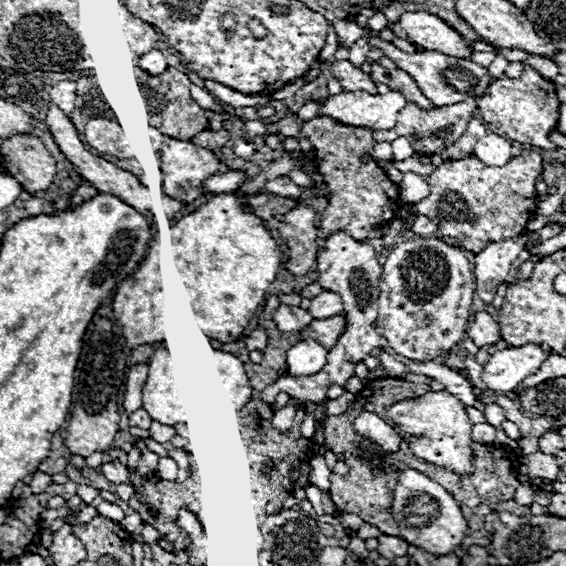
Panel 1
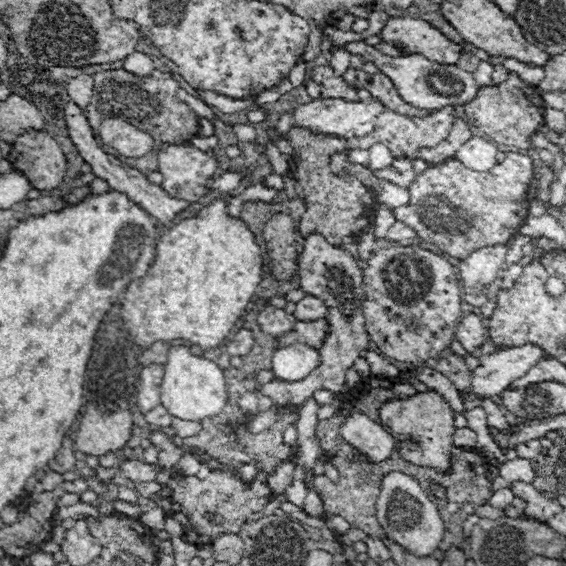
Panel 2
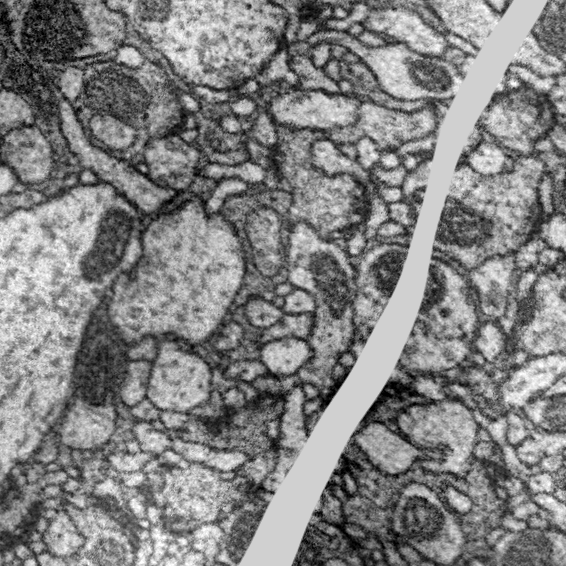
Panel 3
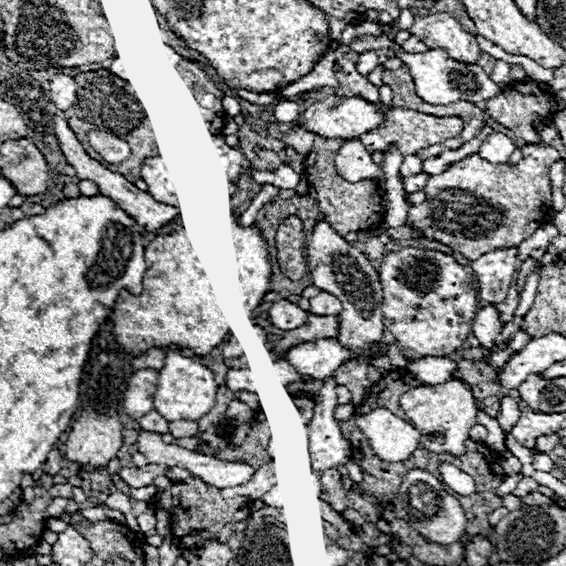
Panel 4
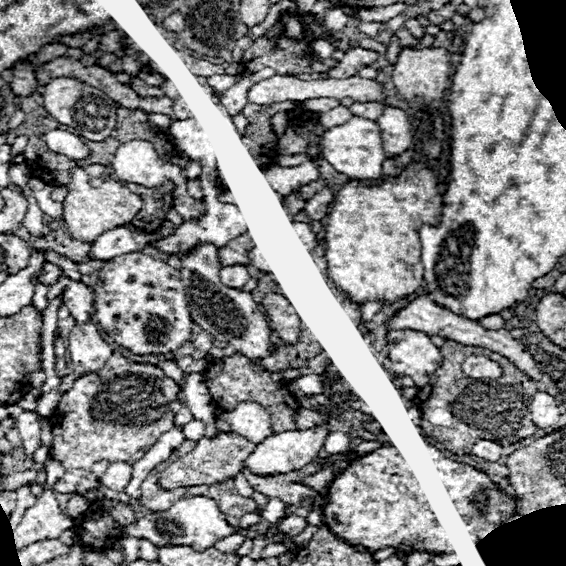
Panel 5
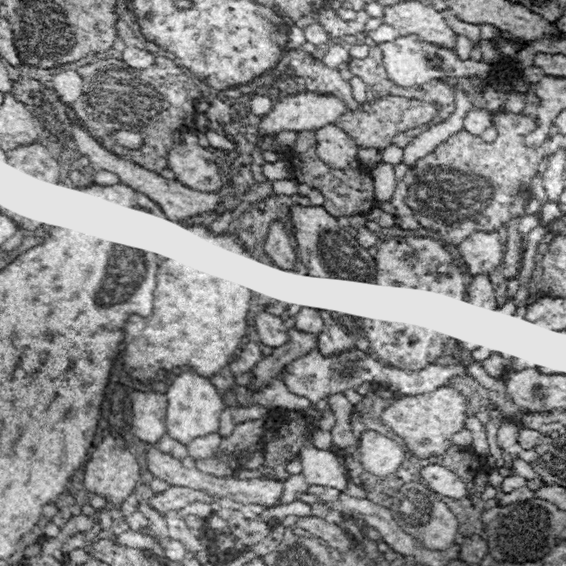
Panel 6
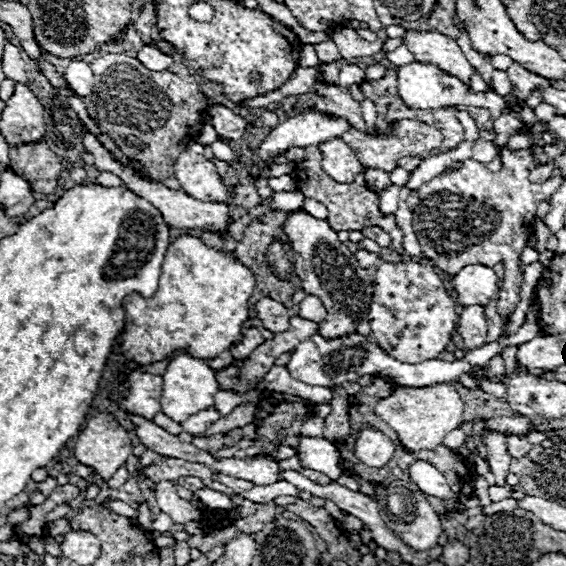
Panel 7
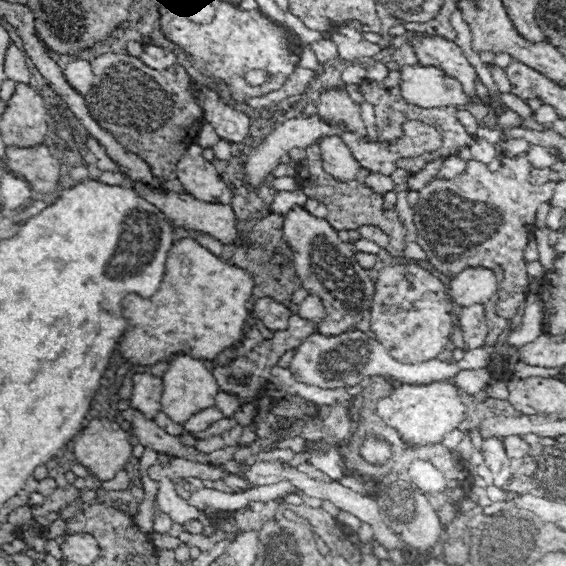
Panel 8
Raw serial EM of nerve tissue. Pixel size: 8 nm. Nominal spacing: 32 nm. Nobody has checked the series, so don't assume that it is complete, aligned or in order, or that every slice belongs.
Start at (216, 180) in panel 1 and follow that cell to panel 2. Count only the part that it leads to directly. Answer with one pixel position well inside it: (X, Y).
(229, 182)

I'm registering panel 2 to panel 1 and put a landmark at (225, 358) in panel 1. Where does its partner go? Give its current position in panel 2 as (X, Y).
(205, 363)

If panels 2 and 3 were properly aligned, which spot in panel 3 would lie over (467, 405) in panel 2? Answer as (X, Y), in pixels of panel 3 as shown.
(489, 417)

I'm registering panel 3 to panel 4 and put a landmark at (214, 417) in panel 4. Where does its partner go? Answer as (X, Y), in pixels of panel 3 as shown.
(207, 406)

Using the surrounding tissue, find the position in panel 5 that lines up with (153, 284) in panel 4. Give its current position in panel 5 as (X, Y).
(411, 242)

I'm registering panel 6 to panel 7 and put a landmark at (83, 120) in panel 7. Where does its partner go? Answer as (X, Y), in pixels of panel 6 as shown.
(75, 123)

